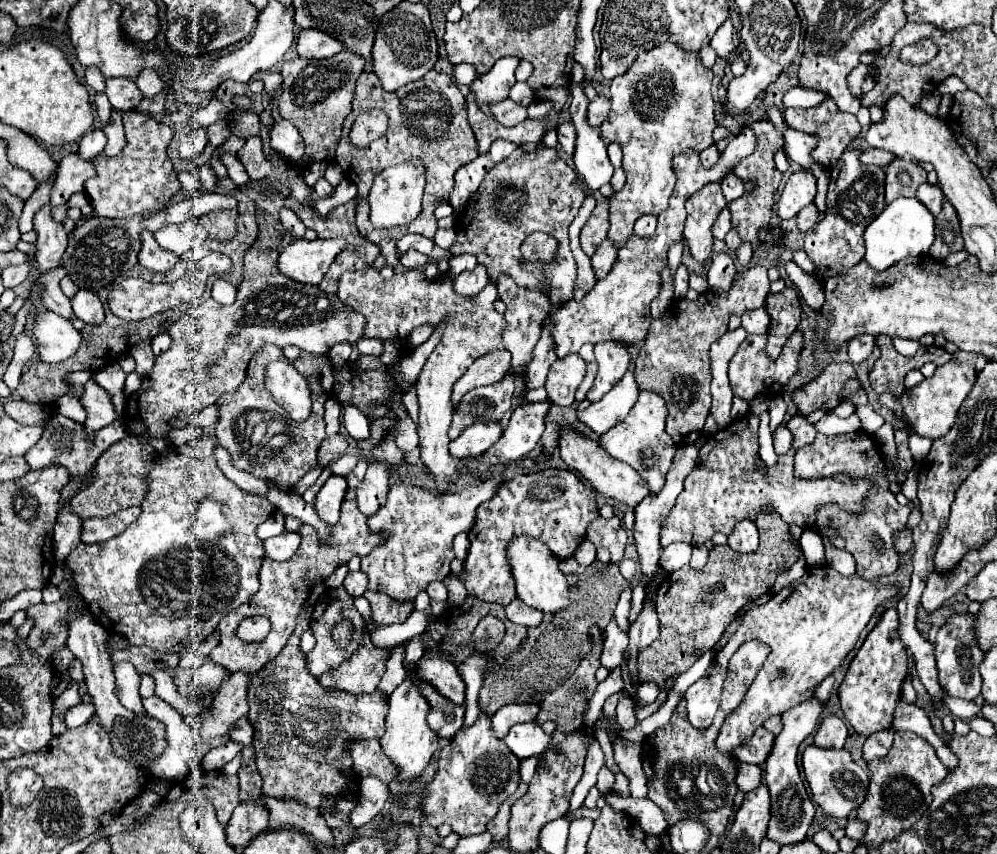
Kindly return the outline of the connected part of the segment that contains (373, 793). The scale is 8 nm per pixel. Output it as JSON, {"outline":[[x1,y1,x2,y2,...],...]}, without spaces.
{"outline":[[373,776,363,778,357,802,359,804,349,814,349,818,351,818,351,824,355,828,361,828,383,812,383,806,387,802,387,786,381,780,373,778]]}

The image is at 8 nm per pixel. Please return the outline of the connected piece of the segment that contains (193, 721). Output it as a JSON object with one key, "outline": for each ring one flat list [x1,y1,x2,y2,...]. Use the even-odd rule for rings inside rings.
{"outline":[[251,672,231,674,229,682,223,684,213,698,211,716,207,716,207,718,187,718,191,728,195,728,197,734,203,740,227,734,229,726,249,712,247,690,249,690,251,678,253,678]]}

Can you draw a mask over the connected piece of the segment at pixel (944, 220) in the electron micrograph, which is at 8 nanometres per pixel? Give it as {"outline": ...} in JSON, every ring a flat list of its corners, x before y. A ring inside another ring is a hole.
{"outline":[[945,200,945,208,937,214,937,236,931,246,931,256,947,258,953,250,963,248,963,236,959,230,959,218,955,208]]}

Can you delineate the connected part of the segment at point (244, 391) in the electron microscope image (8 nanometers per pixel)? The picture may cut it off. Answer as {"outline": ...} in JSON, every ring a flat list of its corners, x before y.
{"outline":[[267,344,261,352,255,352,245,384,233,394,221,396,219,404,219,422,217,422,217,442,227,448,231,456,231,464,243,472,249,472,255,478,263,478,269,484,277,484,279,490,293,490,295,484,317,466,317,448,325,438,325,420,323,420,323,404,333,394,333,368,327,356,299,356,295,362,295,370,305,376,309,390,313,392,313,410,305,422,293,422,289,412,281,410,281,406,271,398,263,388,263,372,269,362,285,360,281,348]]}

